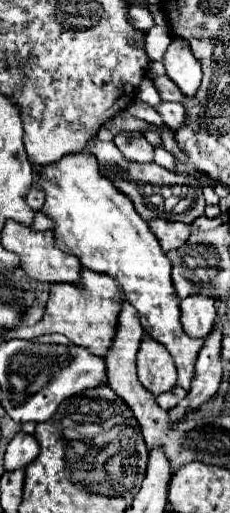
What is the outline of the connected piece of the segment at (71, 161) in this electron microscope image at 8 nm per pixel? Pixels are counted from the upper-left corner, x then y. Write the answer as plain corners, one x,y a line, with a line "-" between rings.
67,153
59,161
43,165
37,175
37,185
45,193
43,215
53,221
55,245
65,253
77,255
83,267
117,279
125,291
125,299
139,311
145,331
173,355
179,371
177,385
189,391
195,359
203,341
191,339
181,329
179,297
171,283
171,261
161,251
147,221
143,221
131,205
131,199
101,173
91,153

